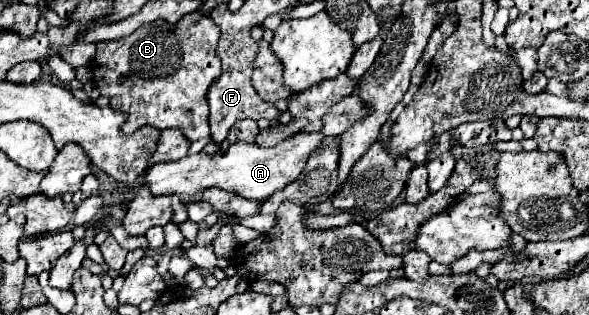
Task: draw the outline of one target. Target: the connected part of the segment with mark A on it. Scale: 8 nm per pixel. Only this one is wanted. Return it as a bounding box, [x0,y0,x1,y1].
[142,133,324,199]

